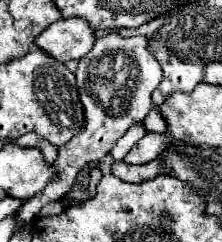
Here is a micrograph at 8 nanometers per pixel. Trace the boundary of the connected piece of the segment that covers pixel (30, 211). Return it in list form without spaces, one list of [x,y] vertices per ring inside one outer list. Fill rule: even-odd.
[[[110,34],[106,38],[96,40],[94,48],[78,62],[76,80],[78,80],[80,100],[82,100],[84,112],[86,112],[84,132],[80,132],[80,136],[74,136],[68,144],[64,144],[64,148],[58,148],[58,158],[52,164],[54,178],[46,184],[46,188],[42,192],[38,192],[36,196],[32,196],[30,200],[24,202],[24,206],[16,214],[18,226],[32,222],[38,216],[40,208],[46,206],[48,202],[60,200],[72,188],[76,174],[82,170],[82,166],[86,162],[96,162],[98,158],[108,154],[110,148],[116,144],[116,140],[122,138],[132,124],[142,122],[146,118],[146,114],[154,106],[150,94],[160,84],[162,72],[160,72],[160,64],[156,64],[156,58],[148,52],[144,38],[140,38],[140,36],[120,38],[118,34]],[[118,52],[128,54],[134,60],[138,72],[132,66],[114,66],[114,56]]]

